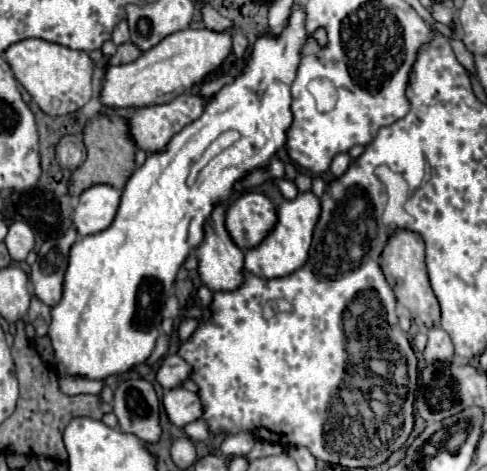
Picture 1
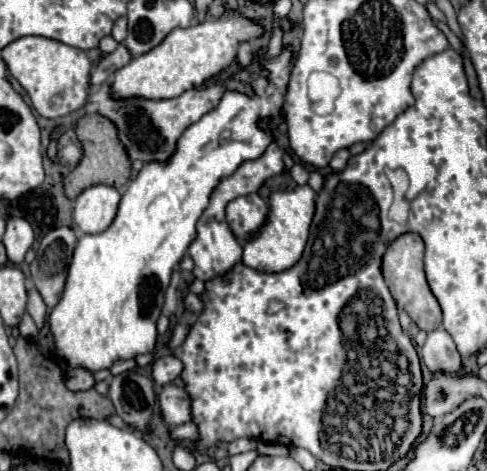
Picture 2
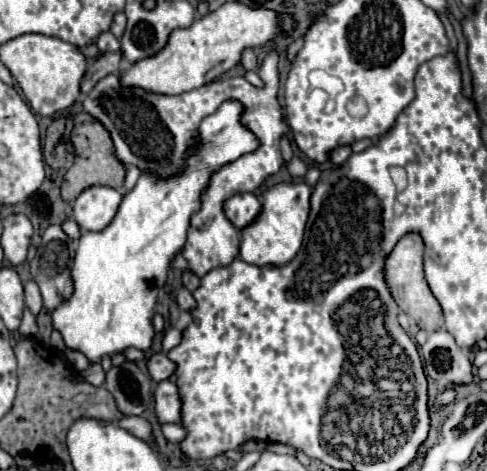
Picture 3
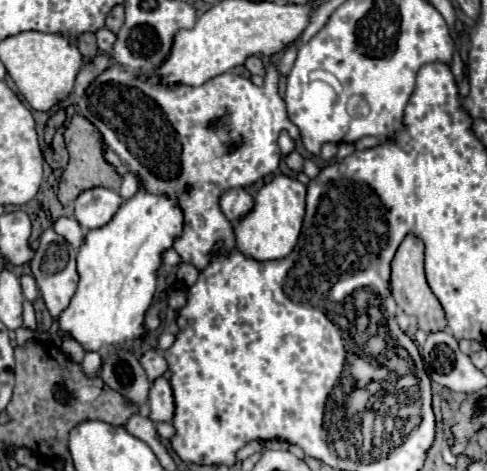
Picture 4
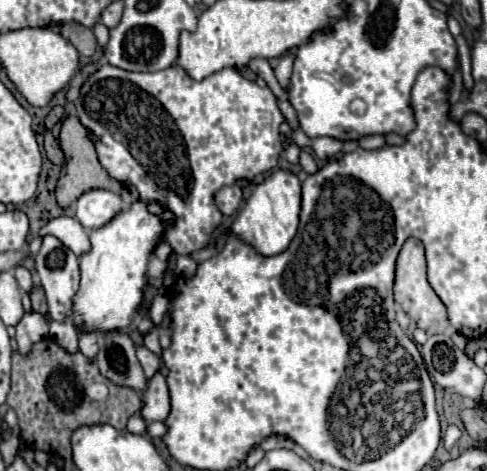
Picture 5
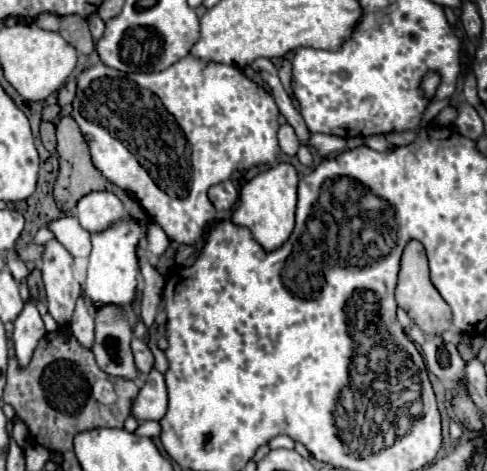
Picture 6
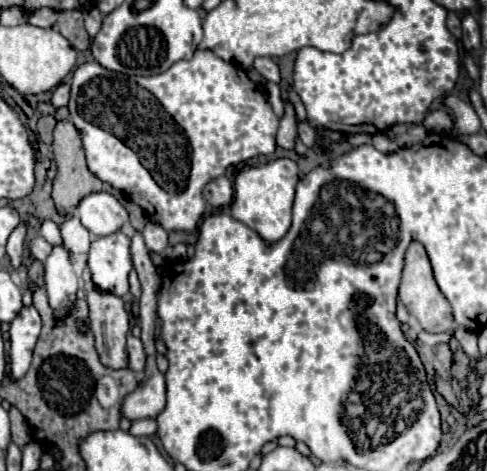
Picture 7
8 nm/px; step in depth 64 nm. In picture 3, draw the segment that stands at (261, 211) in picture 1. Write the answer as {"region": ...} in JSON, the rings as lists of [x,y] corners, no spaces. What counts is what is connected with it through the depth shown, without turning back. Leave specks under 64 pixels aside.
{"region":[[[246,192],[246,194],[236,194],[226,202],[224,214],[234,224],[234,228],[244,230],[248,224],[256,220],[256,216],[260,214],[260,208],[262,208],[260,200],[254,194]]]}

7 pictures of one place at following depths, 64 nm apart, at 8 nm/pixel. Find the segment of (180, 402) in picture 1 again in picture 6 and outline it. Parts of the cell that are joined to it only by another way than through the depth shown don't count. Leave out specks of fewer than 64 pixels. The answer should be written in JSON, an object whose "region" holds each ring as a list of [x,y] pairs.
{"region":[[[154,368],[148,378],[146,384],[142,386],[140,394],[134,400],[134,408],[132,408],[132,416],[138,422],[146,422],[146,420],[162,420],[164,414],[168,410],[168,392],[166,392],[166,384],[164,384],[164,376]]]}

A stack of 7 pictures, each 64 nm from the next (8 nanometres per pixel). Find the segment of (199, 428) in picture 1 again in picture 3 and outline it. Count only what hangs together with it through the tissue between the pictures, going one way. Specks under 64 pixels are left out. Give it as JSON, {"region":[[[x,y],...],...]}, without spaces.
{"region":[[[164,424],[162,426],[162,432],[164,432],[166,440],[170,440],[174,444],[178,444],[180,440],[184,440],[184,436],[186,436],[184,426],[180,426],[180,424]]]}

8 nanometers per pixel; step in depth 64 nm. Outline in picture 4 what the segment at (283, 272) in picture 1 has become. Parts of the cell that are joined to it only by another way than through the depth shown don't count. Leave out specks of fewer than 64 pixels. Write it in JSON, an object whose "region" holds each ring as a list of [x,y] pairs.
{"region":[[[276,176],[270,184],[264,184],[254,202],[254,210],[236,222],[236,246],[240,252],[252,260],[268,262],[268,260],[282,260],[296,248],[296,240],[300,238],[300,228],[304,222],[304,200],[306,200],[306,186],[294,178]]]}

